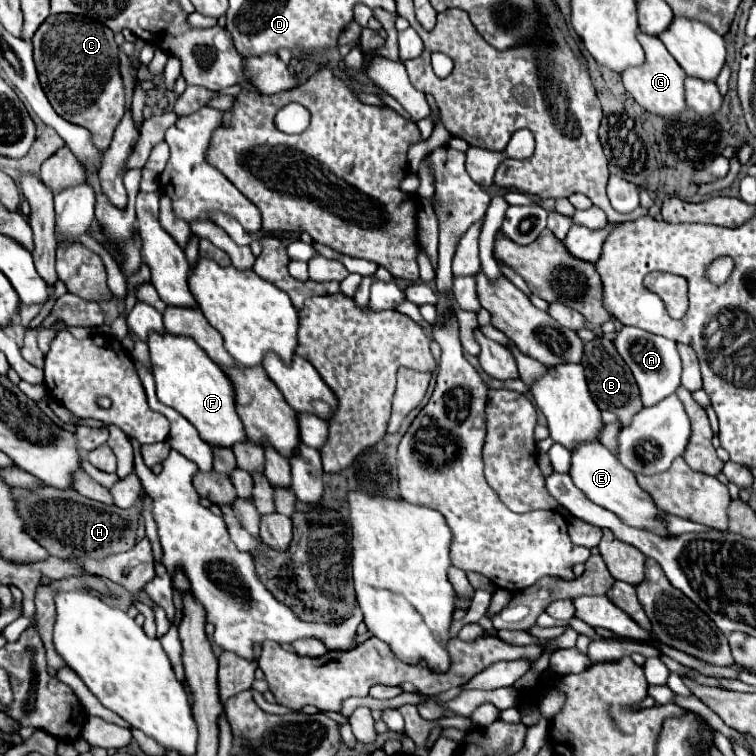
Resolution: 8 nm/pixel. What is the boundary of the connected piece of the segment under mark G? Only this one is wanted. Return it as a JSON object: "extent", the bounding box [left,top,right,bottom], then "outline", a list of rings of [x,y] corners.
{"extent":[623,33,687,115],"outline":[[[639,33],[637,41],[641,43],[645,51],[645,63],[639,67],[629,67],[623,71],[623,85],[627,93],[633,95],[633,99],[649,113],[657,115],[677,115],[685,109],[685,89],[683,89],[683,79],[687,77],[679,63],[673,59],[673,55],[665,49],[665,45],[653,37]]]}

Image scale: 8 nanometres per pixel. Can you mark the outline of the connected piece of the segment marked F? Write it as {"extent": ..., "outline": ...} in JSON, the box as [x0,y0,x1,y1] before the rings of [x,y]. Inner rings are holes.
{"extent":[147,333,245,447],"outline":[[[149,333],[147,337],[151,371],[155,371],[157,397],[163,405],[179,411],[209,445],[233,447],[233,443],[245,439],[243,423],[235,411],[233,385],[209,355],[187,337],[175,337],[171,333]]]}

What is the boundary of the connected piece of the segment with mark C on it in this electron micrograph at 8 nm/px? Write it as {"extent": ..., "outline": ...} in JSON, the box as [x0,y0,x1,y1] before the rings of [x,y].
{"extent":[33,15,125,151],"outline":[[[51,15],[33,37],[35,65],[43,91],[65,121],[91,131],[91,141],[105,151],[111,145],[111,135],[123,119],[125,97],[119,75],[119,47],[113,41],[113,31],[99,21],[81,15]]]}

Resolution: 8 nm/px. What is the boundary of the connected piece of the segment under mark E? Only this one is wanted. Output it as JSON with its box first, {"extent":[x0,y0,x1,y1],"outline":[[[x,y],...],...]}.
{"extent":[569,441,665,535],"outline":[[[583,441],[583,443],[575,443],[575,447],[571,449],[571,467],[569,467],[569,475],[575,483],[575,487],[579,487],[595,505],[613,511],[619,519],[623,519],[623,523],[631,525],[631,527],[639,527],[639,529],[651,529],[657,535],[665,535],[665,525],[663,521],[657,519],[657,515],[661,513],[653,503],[651,497],[637,485],[635,475],[631,475],[631,471],[627,471],[619,459],[601,443],[597,441]]]}

